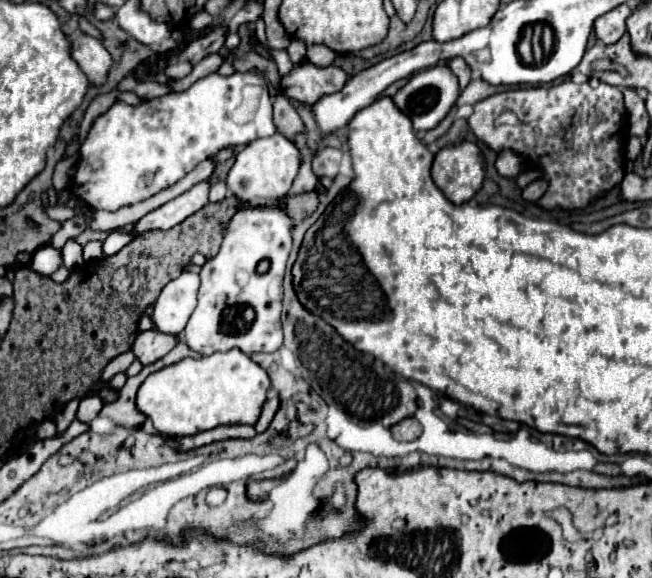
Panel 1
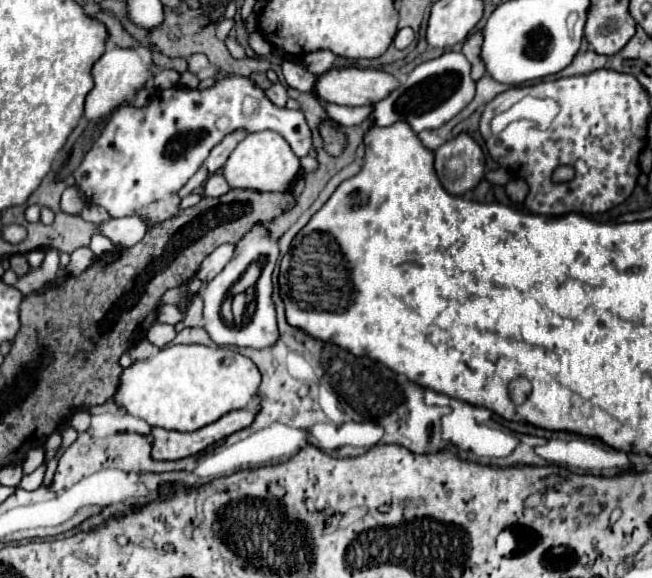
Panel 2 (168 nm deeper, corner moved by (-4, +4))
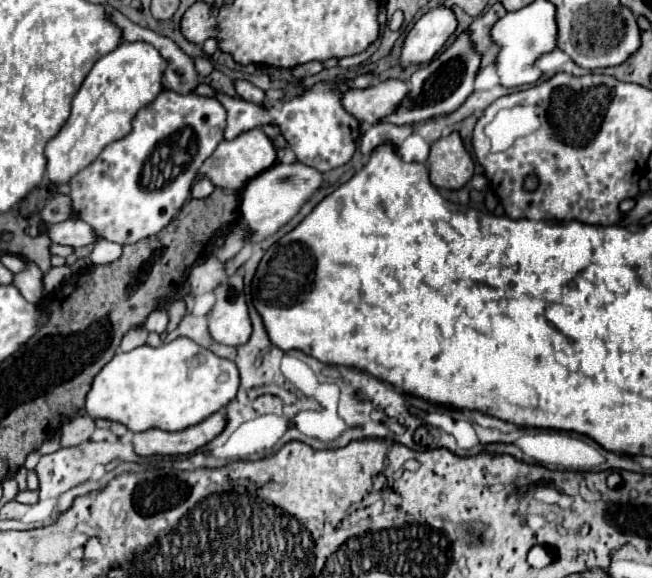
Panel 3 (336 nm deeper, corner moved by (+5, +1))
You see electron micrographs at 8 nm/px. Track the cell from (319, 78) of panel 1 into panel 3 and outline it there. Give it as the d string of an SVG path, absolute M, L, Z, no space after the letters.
M387 79L373 83L369 89L345 89L341 103L347 113L357 117L365 125L377 123L389 115L397 103L407 95L407 83L399 79Z

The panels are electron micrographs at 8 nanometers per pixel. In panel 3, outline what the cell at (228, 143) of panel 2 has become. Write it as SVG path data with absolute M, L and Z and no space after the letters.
M363 75L353 79L351 83L339 87L339 85L329 85L329 83L317 83L313 85L305 95L287 99L281 109L263 109L261 105L243 101L243 99L233 99L229 95L217 92L216 98L223 103L227 109L227 127L225 127L225 139L231 141L233 137L239 137L241 133L259 127L263 123L277 123L281 125L291 151L297 155L297 159L321 173L335 169L339 165L345 165L353 151L355 151L355 139L359 137L359 127L361 123L349 115L343 105L341 105L341 91L345 87L369 87L373 75Z

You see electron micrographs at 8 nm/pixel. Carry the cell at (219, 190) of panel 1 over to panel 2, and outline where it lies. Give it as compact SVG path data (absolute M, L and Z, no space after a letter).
M212 174L206 184L204 184L204 196L212 196L212 198L218 198L222 194L226 194L230 190L228 182L222 178L222 174Z

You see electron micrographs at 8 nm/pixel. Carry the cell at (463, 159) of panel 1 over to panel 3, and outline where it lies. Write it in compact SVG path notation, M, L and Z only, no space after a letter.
M455 131L431 145L427 167L437 189L461 189L473 177L473 159Z

